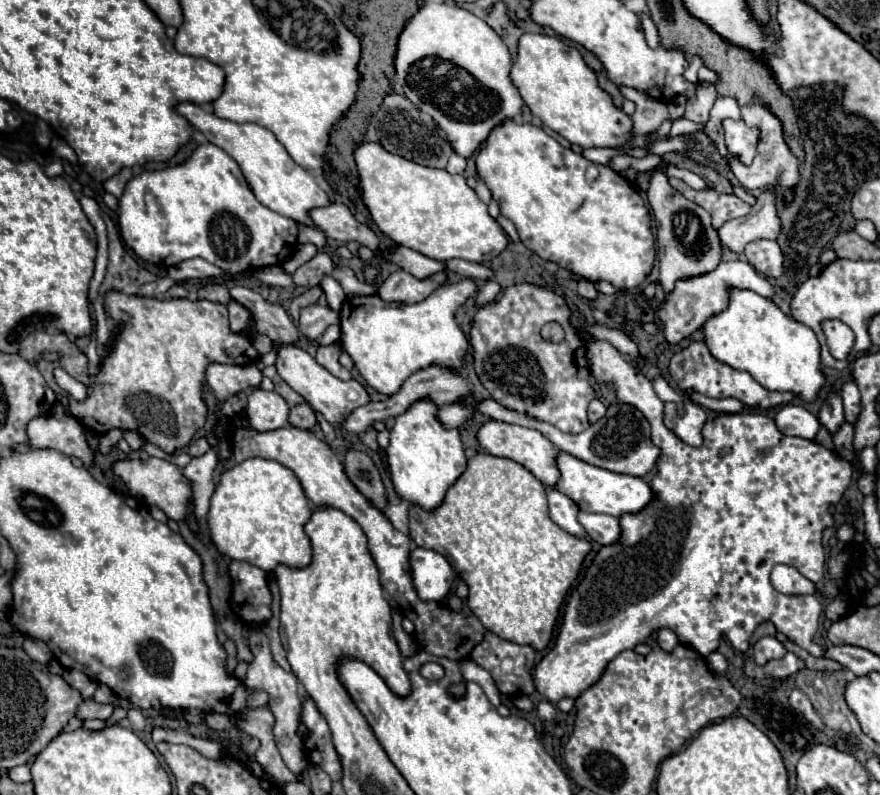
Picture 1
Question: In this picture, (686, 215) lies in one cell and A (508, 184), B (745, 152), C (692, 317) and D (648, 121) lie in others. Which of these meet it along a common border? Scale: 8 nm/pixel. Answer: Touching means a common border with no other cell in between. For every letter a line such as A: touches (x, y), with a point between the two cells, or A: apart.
A: touches (654, 234)
B: apart
C: touches (694, 276)
D: apart

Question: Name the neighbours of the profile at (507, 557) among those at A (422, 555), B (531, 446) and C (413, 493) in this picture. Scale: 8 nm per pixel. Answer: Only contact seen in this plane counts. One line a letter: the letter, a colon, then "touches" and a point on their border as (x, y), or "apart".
A: touches (442, 554)
B: touches (517, 463)
C: touches (445, 494)

